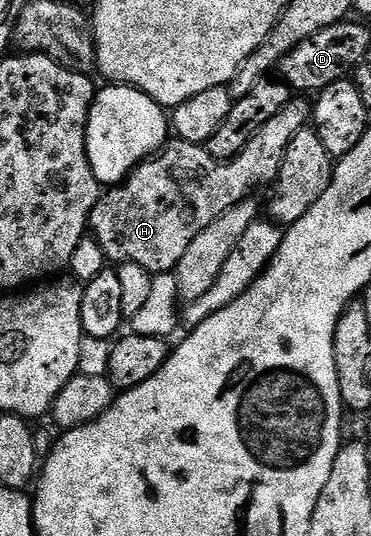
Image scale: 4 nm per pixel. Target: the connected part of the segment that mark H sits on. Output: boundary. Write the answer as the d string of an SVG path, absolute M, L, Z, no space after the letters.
M294 96L288 104L278 106L275 114L255 134L251 133L247 137L234 159L231 157L229 160L219 161L205 145L170 140L157 154L135 166L125 182L107 189L99 198L96 208L92 208L88 227L107 259L114 264L135 262L155 276L177 271L180 256L184 256L188 244L192 244L192 240L196 240L196 236L200 236L200 232L204 232L204 228L208 228L212 220L224 216L224 212L251 197L257 186L262 186L265 182L266 185L273 183L278 177L284 152L288 152L288 144L292 144L296 132L307 129L312 122L311 103L306 103L302 98L305 97Z

